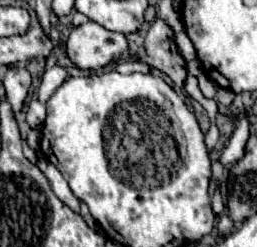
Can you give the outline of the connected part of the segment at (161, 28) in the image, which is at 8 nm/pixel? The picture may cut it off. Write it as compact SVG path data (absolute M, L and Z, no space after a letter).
M163 19L161 23L153 23L153 29L149 29L149 55L145 61L165 73L177 89L183 89L187 77L187 61L181 57L173 41L173 31Z

